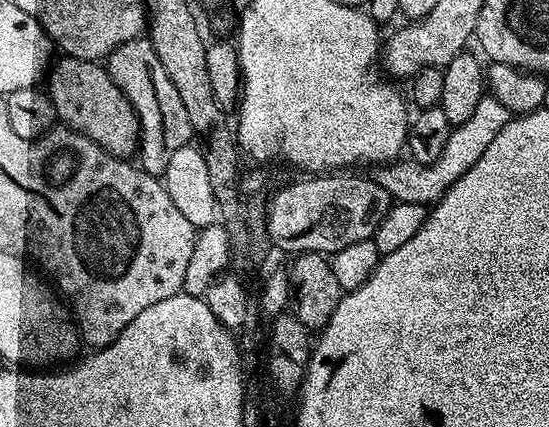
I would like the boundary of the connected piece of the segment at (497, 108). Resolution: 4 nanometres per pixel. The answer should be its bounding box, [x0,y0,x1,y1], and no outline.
[370,95,511,206]

